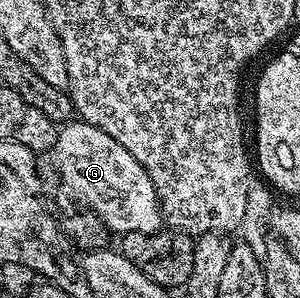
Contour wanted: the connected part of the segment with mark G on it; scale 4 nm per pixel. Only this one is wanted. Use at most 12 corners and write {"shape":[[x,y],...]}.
{"shape":[[91,124],[58,129],[68,193],[114,235],[155,234],[143,164]]}

